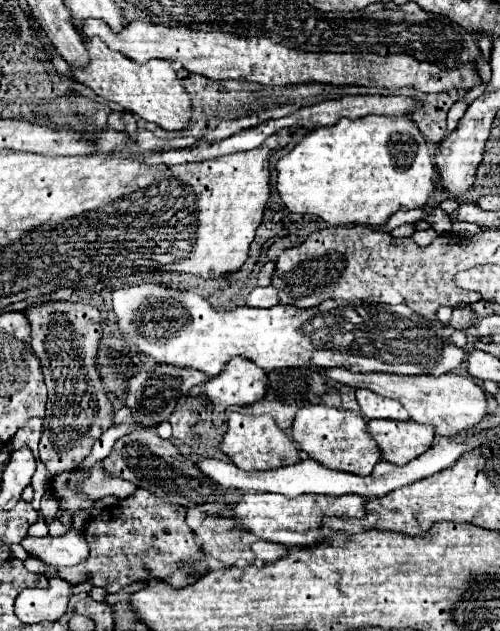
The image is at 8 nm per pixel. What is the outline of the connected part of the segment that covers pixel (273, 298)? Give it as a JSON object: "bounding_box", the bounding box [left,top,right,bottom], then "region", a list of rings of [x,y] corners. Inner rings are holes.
{"bounding_box":[245,286,279,308],"region":[[[273,286],[255,288],[251,294],[245,296],[245,304],[247,304],[247,306],[255,306],[255,308],[275,306],[275,304],[279,304],[279,300],[277,300],[277,290],[273,290]]]}

